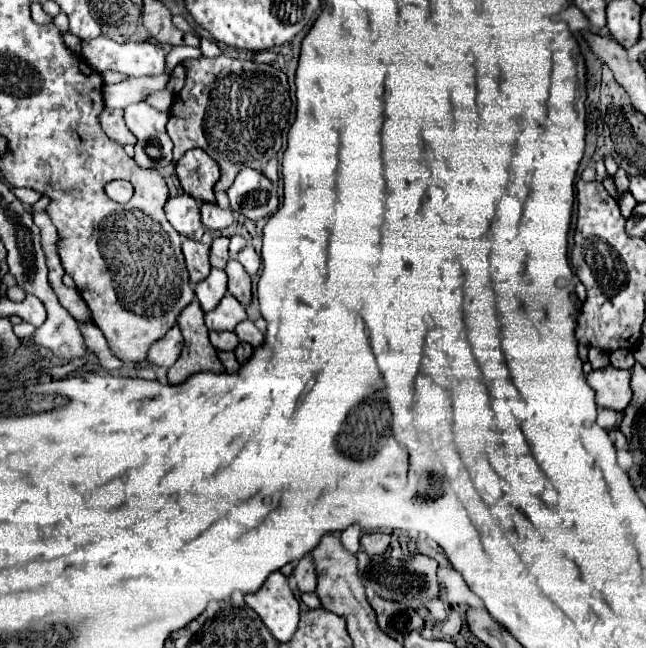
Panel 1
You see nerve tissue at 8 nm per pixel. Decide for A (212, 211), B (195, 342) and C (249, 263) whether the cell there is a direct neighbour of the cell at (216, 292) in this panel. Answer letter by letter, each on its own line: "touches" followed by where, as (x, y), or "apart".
A: apart
B: touches (200, 305)
C: apart

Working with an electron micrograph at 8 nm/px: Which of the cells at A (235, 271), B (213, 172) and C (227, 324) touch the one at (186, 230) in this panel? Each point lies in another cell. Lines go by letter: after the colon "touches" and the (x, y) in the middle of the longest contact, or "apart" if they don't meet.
A: apart
B: touches (192, 196)
C: apart

